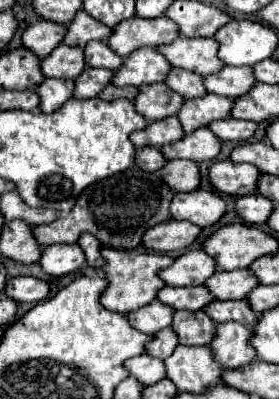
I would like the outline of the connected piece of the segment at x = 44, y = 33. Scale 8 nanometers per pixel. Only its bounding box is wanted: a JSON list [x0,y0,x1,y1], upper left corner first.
[22,19,66,59]

